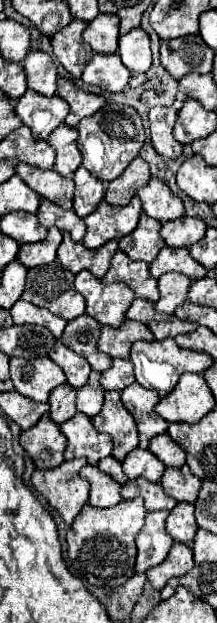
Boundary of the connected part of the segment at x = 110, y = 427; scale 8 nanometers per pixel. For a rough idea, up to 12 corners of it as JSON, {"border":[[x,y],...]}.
{"border":[[105,392],[99,432],[113,438],[121,462],[137,448],[137,424],[121,404],[119,392]]}

